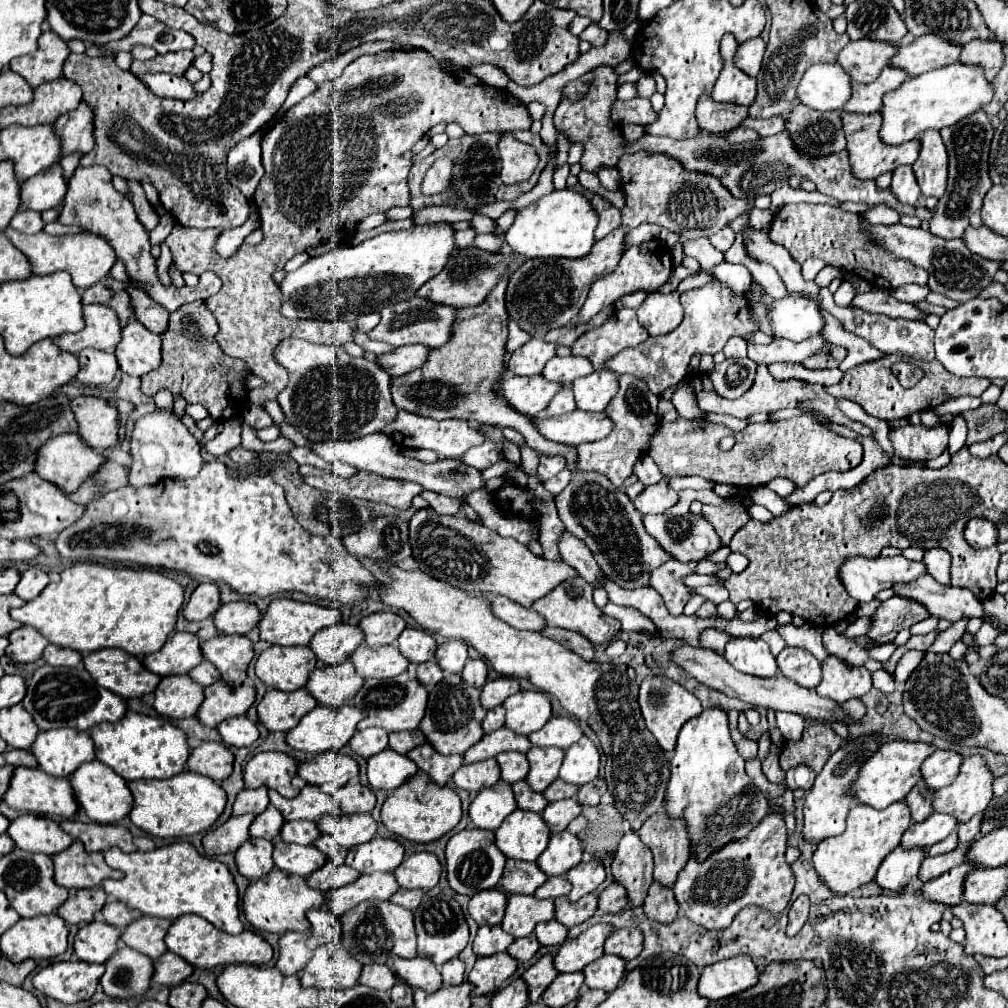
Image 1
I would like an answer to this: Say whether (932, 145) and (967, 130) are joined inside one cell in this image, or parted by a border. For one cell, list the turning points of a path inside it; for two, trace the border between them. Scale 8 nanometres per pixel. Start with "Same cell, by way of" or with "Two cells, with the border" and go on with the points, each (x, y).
Two cells, with the border (939, 130), (944, 145), (946, 146), (947, 154), (949, 157), (949, 173), (947, 178), (947, 187), (944, 196), (939, 200)

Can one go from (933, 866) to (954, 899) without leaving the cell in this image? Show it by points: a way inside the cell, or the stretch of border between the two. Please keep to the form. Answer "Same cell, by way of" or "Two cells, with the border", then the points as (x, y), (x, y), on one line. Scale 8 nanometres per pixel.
Two cells, with the border (924, 883), (939, 877), (942, 873), (965, 863), (965, 860), (967, 860)

